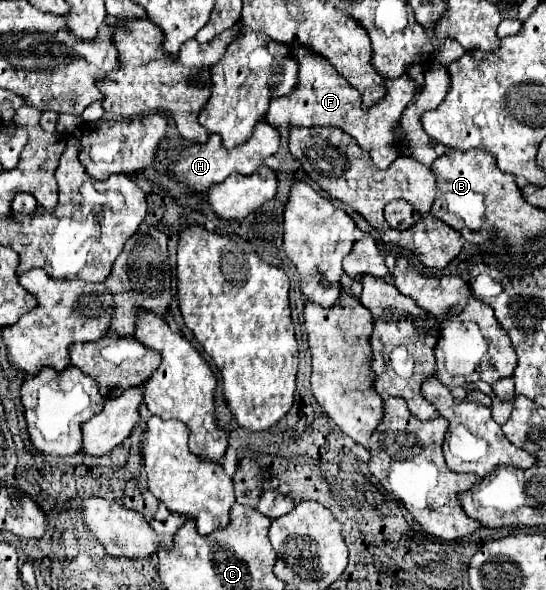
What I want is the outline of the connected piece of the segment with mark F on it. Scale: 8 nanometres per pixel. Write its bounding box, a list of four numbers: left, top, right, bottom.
[265,46,417,170]

